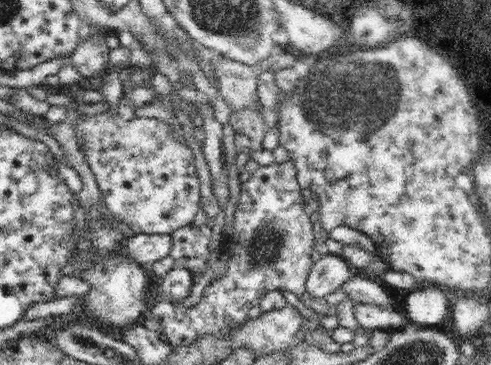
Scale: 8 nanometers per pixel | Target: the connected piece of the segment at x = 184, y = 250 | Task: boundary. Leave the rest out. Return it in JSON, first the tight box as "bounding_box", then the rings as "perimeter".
{"bounding_box":[171,224,209,271],"perimeter":[[[186,224],[173,232],[174,246],[171,255],[181,260],[192,271],[204,271],[209,258],[209,232],[205,227]]]}

